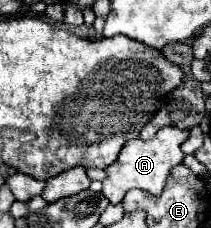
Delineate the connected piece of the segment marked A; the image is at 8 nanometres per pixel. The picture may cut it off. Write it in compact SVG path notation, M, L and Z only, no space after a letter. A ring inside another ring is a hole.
M164 127L150 141L132 139L128 143L124 143L118 159L104 169L108 173L108 177L104 179L104 189L102 189L106 199L112 205L116 205L116 203L122 201L122 197L130 189L144 189L152 195L160 193L164 189L164 183L166 183L166 177L168 177L170 169L180 165L182 159L184 159L184 153L180 151L180 145L188 139L188 135L190 135L190 131L182 131L178 127Z

